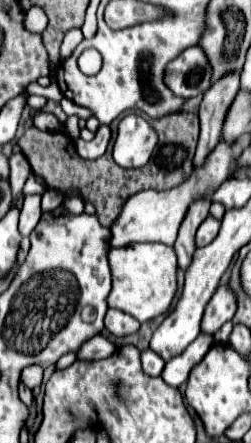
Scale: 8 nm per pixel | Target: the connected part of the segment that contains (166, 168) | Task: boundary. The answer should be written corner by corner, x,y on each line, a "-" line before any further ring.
175,112
163,118
147,118
151,126
159,134
159,144
155,150
155,156
151,156
151,162
139,170
125,170
117,166
111,158
111,146
107,152
97,160
83,160
77,156
73,142
65,140
67,134
61,132
41,132
37,128
29,128
23,138
19,140
19,146
23,148
23,154
27,156
31,170
41,176
47,184
47,188
53,188
57,192
67,192
69,188
77,190
85,202
91,202
97,208
99,222
109,228
113,224
113,218
117,216
117,210
121,210
121,202
129,198
129,194
137,194
139,190
169,190
185,182
193,172
193,154
197,146
199,136
199,118
191,112

